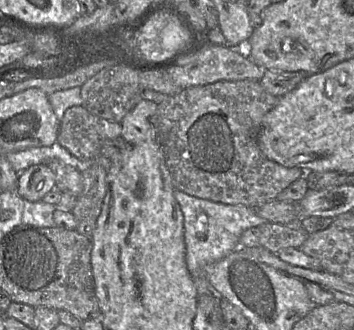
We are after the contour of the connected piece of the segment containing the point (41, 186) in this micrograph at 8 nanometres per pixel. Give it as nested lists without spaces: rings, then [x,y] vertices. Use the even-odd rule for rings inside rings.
[[[46,164],[30,166],[17,181],[17,193],[26,201],[38,202],[56,187],[56,177]]]

